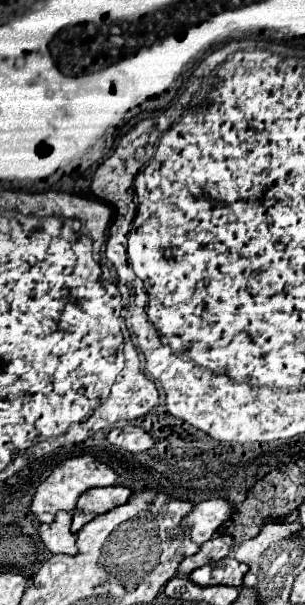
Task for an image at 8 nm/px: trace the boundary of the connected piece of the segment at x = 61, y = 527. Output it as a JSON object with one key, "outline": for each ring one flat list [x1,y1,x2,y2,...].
{"outline":[[61,511,57,513,53,523,41,525,39,535,51,553,77,555,77,545,75,545,77,537,71,533,71,519,73,519,73,513]]}

